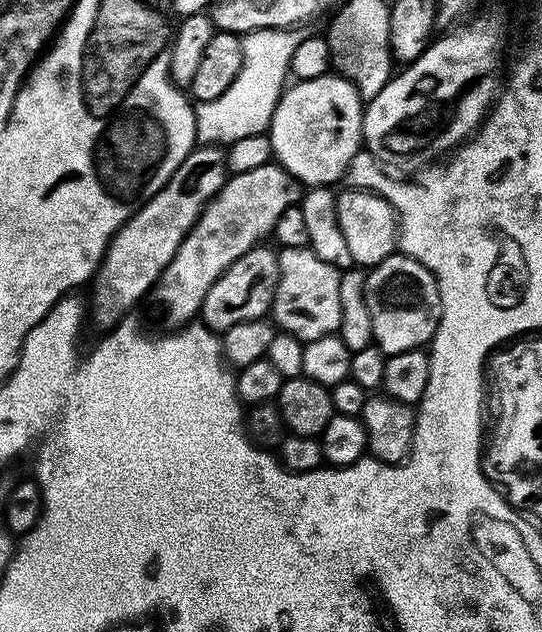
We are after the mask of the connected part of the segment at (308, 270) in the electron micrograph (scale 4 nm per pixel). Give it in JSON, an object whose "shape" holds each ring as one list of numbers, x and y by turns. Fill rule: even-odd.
{"shape":[[307,247,281,248,278,256,280,278,273,295,271,320,283,332,305,343,335,334,342,319,342,299,338,299,341,270,318,259,318,255]]}

